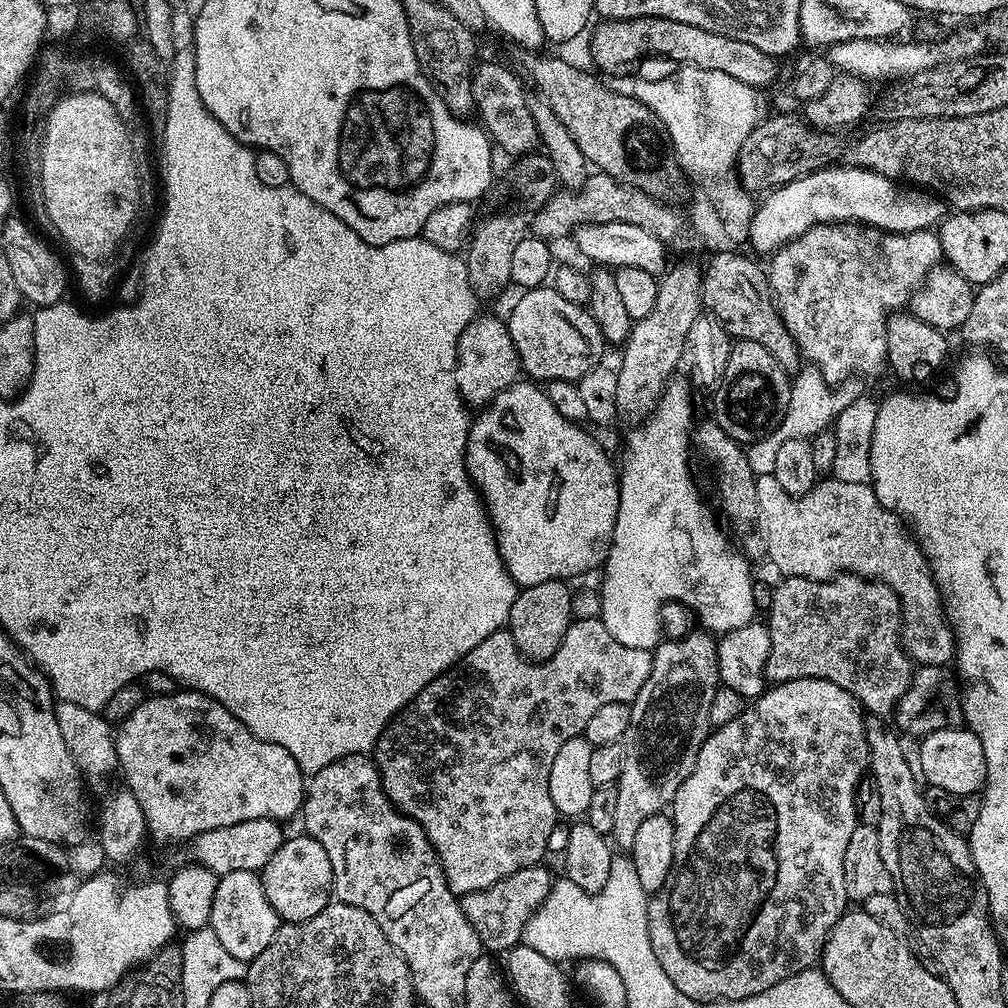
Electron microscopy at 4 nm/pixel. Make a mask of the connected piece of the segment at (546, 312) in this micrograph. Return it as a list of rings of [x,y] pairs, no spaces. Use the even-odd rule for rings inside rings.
[[[554,286],[529,288],[521,291],[519,295],[516,305],[512,308],[512,313],[506,316],[506,323],[525,377],[536,382],[550,380],[579,382],[591,368],[597,367],[603,361],[600,359],[604,356],[606,341],[602,330],[598,330],[598,322],[594,322],[594,318],[588,313],[585,305],[575,304],[562,298],[562,294],[558,294],[558,290]]]

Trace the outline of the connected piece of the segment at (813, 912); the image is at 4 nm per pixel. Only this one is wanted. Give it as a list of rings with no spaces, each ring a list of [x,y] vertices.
[[[798,678],[769,687],[745,707],[744,713],[734,722],[709,731],[703,746],[698,750],[694,770],[678,786],[678,794],[670,805],[674,822],[674,862],[664,887],[648,901],[648,929],[654,958],[658,958],[666,978],[686,994],[686,998],[702,1001],[710,1006],[719,1000],[741,1000],[762,990],[770,990],[778,982],[813,967],[821,959],[824,941],[830,930],[849,907],[846,890],[846,845],[858,823],[856,788],[868,768],[865,713],[854,697],[842,686],[818,678]]]

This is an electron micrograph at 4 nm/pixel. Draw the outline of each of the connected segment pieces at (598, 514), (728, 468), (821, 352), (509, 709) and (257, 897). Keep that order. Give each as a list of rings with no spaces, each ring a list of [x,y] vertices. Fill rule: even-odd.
[[[517,382],[499,392],[477,415],[480,417],[471,421],[464,465],[496,533],[508,577],[520,588],[529,588],[538,586],[538,582],[568,582],[571,576],[603,565],[612,545],[620,482],[617,465],[600,449],[599,442],[583,432],[577,421],[562,418],[539,383],[524,383],[528,384]]]
[[[708,418],[705,424],[697,423],[692,433],[690,441],[691,447],[708,463],[708,468],[712,471],[712,480],[716,483],[716,496],[720,499],[720,508],[724,511],[726,519],[732,523],[731,531],[740,535],[739,543],[743,551],[749,557],[763,557],[764,537],[760,535],[758,527],[760,522],[760,507],[758,506],[758,494],[756,493],[755,473],[750,468],[747,461],[746,451],[737,444],[734,438],[730,438],[716,424],[716,421]]]
[[[845,222],[843,224],[819,224],[790,243],[784,244],[771,257],[772,265],[767,265],[766,271],[769,286],[772,289],[772,297],[776,303],[776,310],[785,323],[786,330],[793,336],[794,342],[800,351],[801,357],[809,365],[812,365],[821,372],[822,378],[828,385],[837,385],[843,380],[852,377],[867,378],[876,376],[880,371],[885,371],[888,362],[888,350],[886,348],[886,326],[888,318],[893,312],[901,311],[911,301],[913,292],[923,285],[928,273],[941,263],[942,253],[940,251],[940,237],[935,231],[925,230],[923,232],[884,232],[880,228],[871,228],[869,224],[857,224]]]
[[[598,618],[591,620],[573,619],[572,625],[566,630],[556,653],[548,660],[533,662],[520,655],[512,633],[501,630],[490,634],[470,654],[466,654],[455,666],[443,672],[434,682],[427,684],[399,714],[387,724],[383,734],[378,738],[374,749],[376,769],[380,775],[380,787],[390,798],[390,802],[405,816],[410,817],[426,834],[432,843],[432,849],[438,854],[440,865],[446,874],[446,882],[456,897],[470,894],[474,890],[486,890],[486,886],[494,886],[502,878],[514,874],[523,868],[529,868],[541,863],[548,852],[546,841],[550,839],[550,830],[558,823],[558,813],[554,806],[554,798],[550,798],[550,766],[558,755],[558,750],[570,738],[581,735],[584,727],[595,713],[607,703],[616,701],[631,701],[642,690],[646,678],[650,678],[652,669],[652,652],[646,648],[622,646],[604,623]]]
[[[234,870],[221,876],[214,890],[213,906],[210,910],[209,925],[218,934],[218,942],[226,946],[226,951],[234,954],[234,958],[250,962],[270,946],[276,929],[282,921],[277,916],[274,906],[266,898],[266,890],[262,890],[259,875],[246,870]]]

